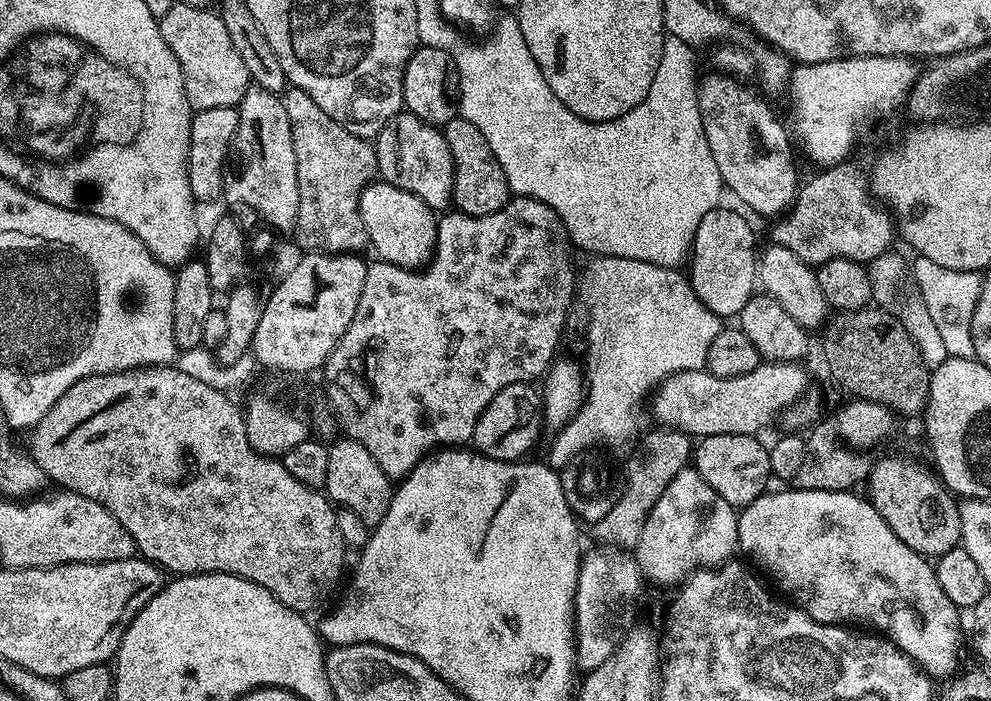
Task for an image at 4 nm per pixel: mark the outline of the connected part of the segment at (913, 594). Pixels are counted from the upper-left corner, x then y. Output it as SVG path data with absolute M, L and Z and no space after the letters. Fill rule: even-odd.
M793 487L791 491L769 491L763 496L759 496L754 502L747 504L746 507L739 509L736 518L738 522L739 551L741 553L744 551L753 560L751 563L765 577L767 577L766 575L773 576L776 579L777 586L785 592L783 595L789 601L795 602L810 618L814 618L823 624L838 624L841 626L849 623L847 621L848 616L853 616L856 620L865 620L866 623L873 624L876 627L873 629L877 633L883 634L896 647L901 648L920 669L928 673L929 677L937 678L936 676L948 675L948 677L951 677L957 671L957 669L955 670L956 659L960 656L960 640L962 644L962 612L961 609L956 607L954 602L950 602L950 598L946 598L946 590L942 590L942 586L938 586L935 567L925 557L919 556L914 550L910 550L910 546L906 546L906 542L902 542L902 538L898 538L898 534L894 534L894 530L890 530L890 526L886 526L882 514L878 514L878 510L874 510L871 500L856 498L850 491L827 492L826 490L806 490L805 488L797 487Z

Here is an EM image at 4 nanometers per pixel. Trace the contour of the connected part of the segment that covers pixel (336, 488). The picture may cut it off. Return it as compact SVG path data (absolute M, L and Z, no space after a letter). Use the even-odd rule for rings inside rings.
M340 438L336 445L328 448L326 458L326 482L323 491L333 505L350 510L362 518L369 530L376 528L386 518L386 510L390 510L394 481L384 473L382 466L374 462L374 457L356 440Z

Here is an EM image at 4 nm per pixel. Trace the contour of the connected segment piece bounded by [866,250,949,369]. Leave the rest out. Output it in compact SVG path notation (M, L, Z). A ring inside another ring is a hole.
M889 250L867 261L866 267L870 274L875 307L889 312L894 318L898 318L898 322L902 322L902 326L906 326L906 334L914 338L914 346L918 346L918 354L922 354L922 362L928 365L929 369L933 369L948 359L948 351L940 336L938 326L934 326L934 321L930 319L930 310L926 310L926 302L914 291L909 261L907 259L904 261L896 250Z

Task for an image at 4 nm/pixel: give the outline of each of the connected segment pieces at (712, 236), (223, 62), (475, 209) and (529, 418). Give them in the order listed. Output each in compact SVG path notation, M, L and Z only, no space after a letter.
M721 206L702 218L690 253L692 270L688 272L699 300L721 318L737 317L755 293L758 278L756 238L751 224L738 212Z
M178 2L166 15L159 17L159 22L166 46L174 50L174 58L178 58L178 66L182 66L186 98L190 102L193 113L214 110L218 106L236 108L250 87L250 79L241 55L230 42L230 35L226 32L226 26L223 25L223 18L208 8L195 8Z
M457 118L443 125L442 131L454 162L452 204L467 216L485 216L494 214L494 210L502 210L510 199L508 179L506 174L502 174L502 166L498 166L498 158L494 158L494 150L490 150L490 142L486 142L478 126L469 120Z
M531 383L511 384L494 398L482 410L478 422L474 426L470 444L481 456L489 456L495 460L519 461L536 444L536 438L542 433L542 396L539 391L532 389Z

